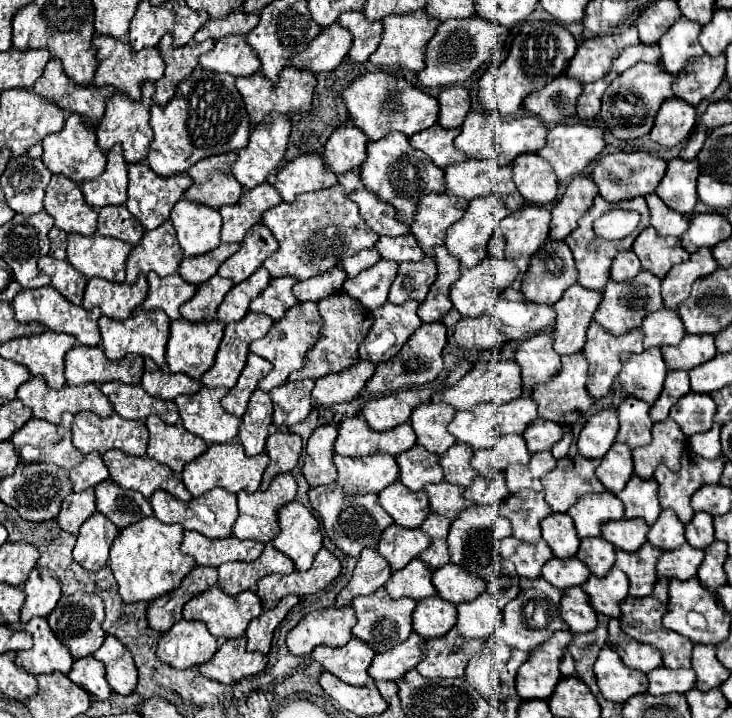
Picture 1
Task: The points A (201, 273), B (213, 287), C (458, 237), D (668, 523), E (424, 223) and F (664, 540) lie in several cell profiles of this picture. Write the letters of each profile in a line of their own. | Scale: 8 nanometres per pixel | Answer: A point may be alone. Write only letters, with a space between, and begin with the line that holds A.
A
B
C
D F
E

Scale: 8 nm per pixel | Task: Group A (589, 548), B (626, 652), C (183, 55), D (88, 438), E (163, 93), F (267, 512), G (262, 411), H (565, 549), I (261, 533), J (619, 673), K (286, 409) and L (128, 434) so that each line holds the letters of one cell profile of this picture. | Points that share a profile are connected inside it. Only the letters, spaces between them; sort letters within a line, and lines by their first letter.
A
B
C E
D L
F I
G
H
J
K

